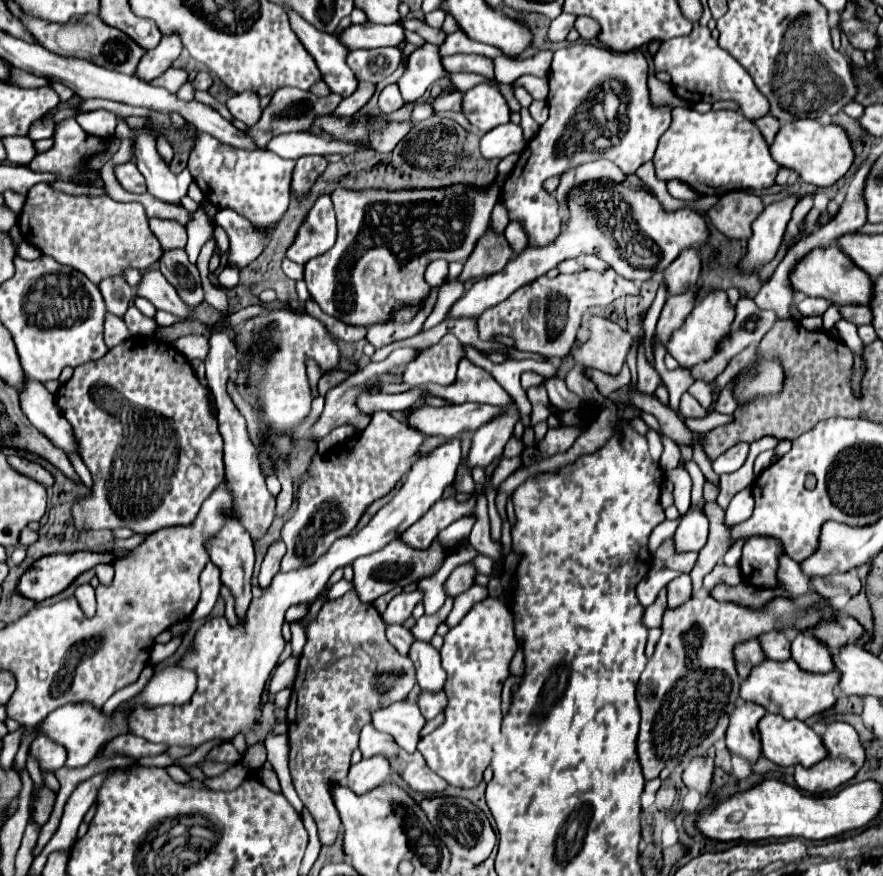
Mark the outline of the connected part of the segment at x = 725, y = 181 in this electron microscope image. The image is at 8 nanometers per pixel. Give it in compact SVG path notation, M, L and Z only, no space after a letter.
M675 108L673 110L673 122L667 128L667 132L661 136L657 152L653 156L655 164L655 174L659 180L673 180L679 178L687 182L691 188L695 188L699 194L709 194L709 196L721 196L733 190L765 190L775 186L775 176L781 170L779 164L775 164L769 144L765 142L763 134L751 120L747 120L741 112L731 112L731 110L719 110L713 112L709 110L707 114L699 114L691 108Z

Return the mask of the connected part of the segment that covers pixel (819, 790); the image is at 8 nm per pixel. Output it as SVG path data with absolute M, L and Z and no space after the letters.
M835 722L827 726L827 732L823 736L823 744L829 750L829 756L821 762L817 762L811 768L803 768L803 766L795 766L795 782L801 790L809 792L809 794L823 794L823 792L833 792L835 788L839 788L841 784L849 782L863 766L865 762L865 748L861 744L861 738L857 734L857 730L845 722Z

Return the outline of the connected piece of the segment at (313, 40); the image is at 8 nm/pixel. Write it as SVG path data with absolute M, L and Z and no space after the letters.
M287 6L283 10L289 16L293 32L303 42L307 52L315 58L323 74L323 80L327 82L331 92L341 94L343 98L351 96L358 87L358 81L351 68L345 64L347 48L333 34L323 34L315 30L311 24L307 24L297 12L291 12Z

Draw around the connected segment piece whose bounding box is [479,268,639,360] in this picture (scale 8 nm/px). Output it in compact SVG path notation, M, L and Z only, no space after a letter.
M613 268L603 272L583 270L575 274L559 274L555 278L541 276L533 284L527 284L513 292L503 304L489 308L479 318L481 340L495 340L497 336L509 336L517 350L538 353L553 360L562 360L570 354L575 344L575 332L581 316L591 306L607 306L619 296L639 294L639 286L631 280L615 274Z

